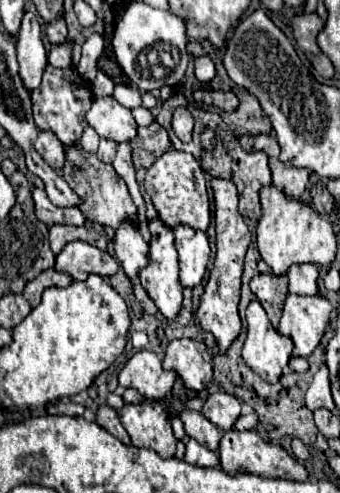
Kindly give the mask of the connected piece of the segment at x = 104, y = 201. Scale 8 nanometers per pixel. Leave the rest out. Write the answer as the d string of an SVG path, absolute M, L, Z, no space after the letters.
M80 145L66 147L66 163L62 169L62 177L80 197L80 211L84 213L86 219L100 225L108 225L112 229L118 229L118 225L128 217L136 221L136 205L132 203L124 179L114 171L110 163L100 161L96 153L84 151Z

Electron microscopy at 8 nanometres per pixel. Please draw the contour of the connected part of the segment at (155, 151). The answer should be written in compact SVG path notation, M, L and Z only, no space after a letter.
M156 121L150 127L138 127L138 135L136 139L132 139L132 161L134 161L134 169L136 169L136 181L140 185L142 197L146 201L148 207L148 219L156 219L158 213L148 197L148 193L144 191L144 171L152 165L152 163L161 157L171 148L172 144L166 129L162 129Z

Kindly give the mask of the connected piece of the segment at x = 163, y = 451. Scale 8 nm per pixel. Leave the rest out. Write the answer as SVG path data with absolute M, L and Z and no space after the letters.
M156 401L142 405L124 405L120 409L120 421L130 435L134 447L148 447L168 459L176 455L176 437L170 427L170 413Z

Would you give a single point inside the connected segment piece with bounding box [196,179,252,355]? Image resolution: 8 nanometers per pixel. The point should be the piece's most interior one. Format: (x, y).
(218, 311)

